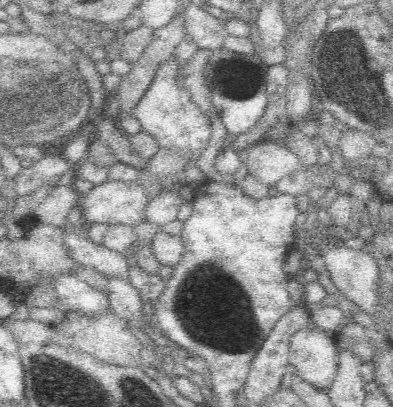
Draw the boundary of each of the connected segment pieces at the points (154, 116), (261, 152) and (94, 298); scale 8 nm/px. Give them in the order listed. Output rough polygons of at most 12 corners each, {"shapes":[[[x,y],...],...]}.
{"shapes":[[[166,58],[131,115],[190,163],[211,136],[204,107]],[[286,145],[247,148],[248,174],[276,187],[302,162]],[[72,273],[52,287],[58,302],[90,318],[108,311],[106,292]]]}

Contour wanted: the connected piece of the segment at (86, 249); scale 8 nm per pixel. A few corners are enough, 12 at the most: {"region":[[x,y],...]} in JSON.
{"region":[[62,233],[78,266],[107,278],[128,278],[122,253],[90,237]]}

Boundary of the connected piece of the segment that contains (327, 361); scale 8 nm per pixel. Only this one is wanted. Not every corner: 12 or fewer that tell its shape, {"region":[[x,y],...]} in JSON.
{"region":[[311,324],[292,334],[296,376],[327,391],[340,353],[332,335]]}

